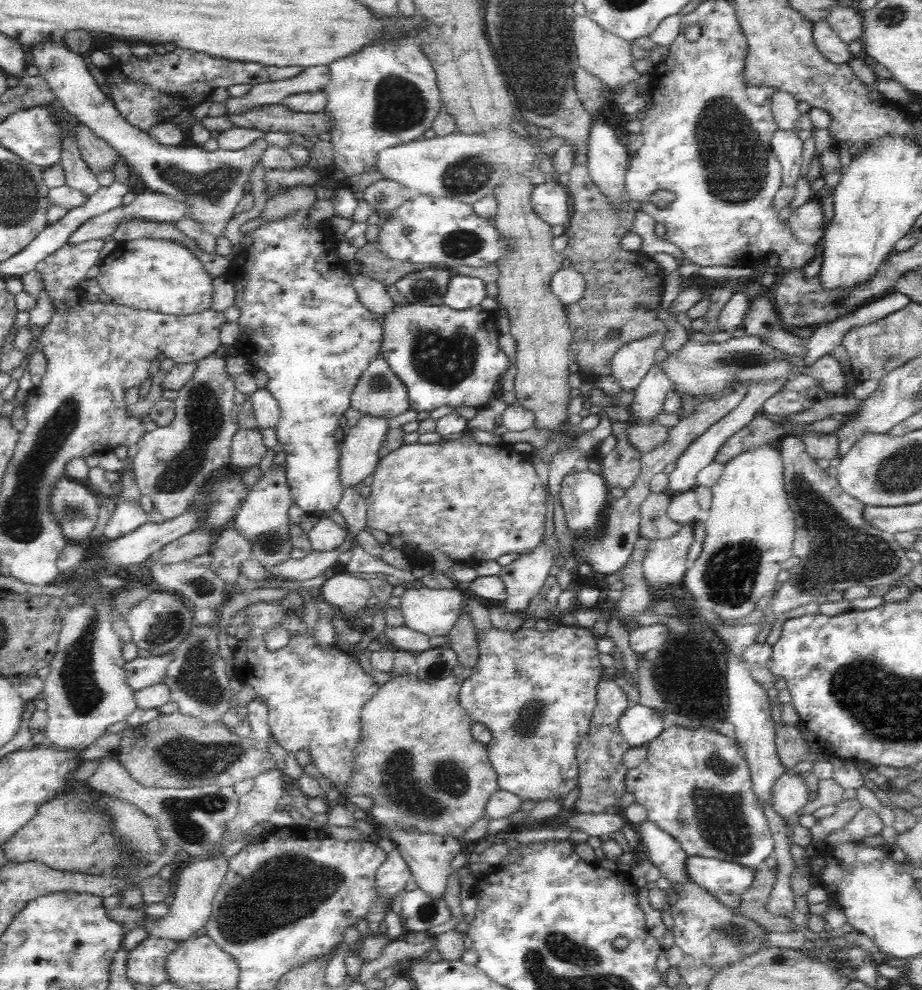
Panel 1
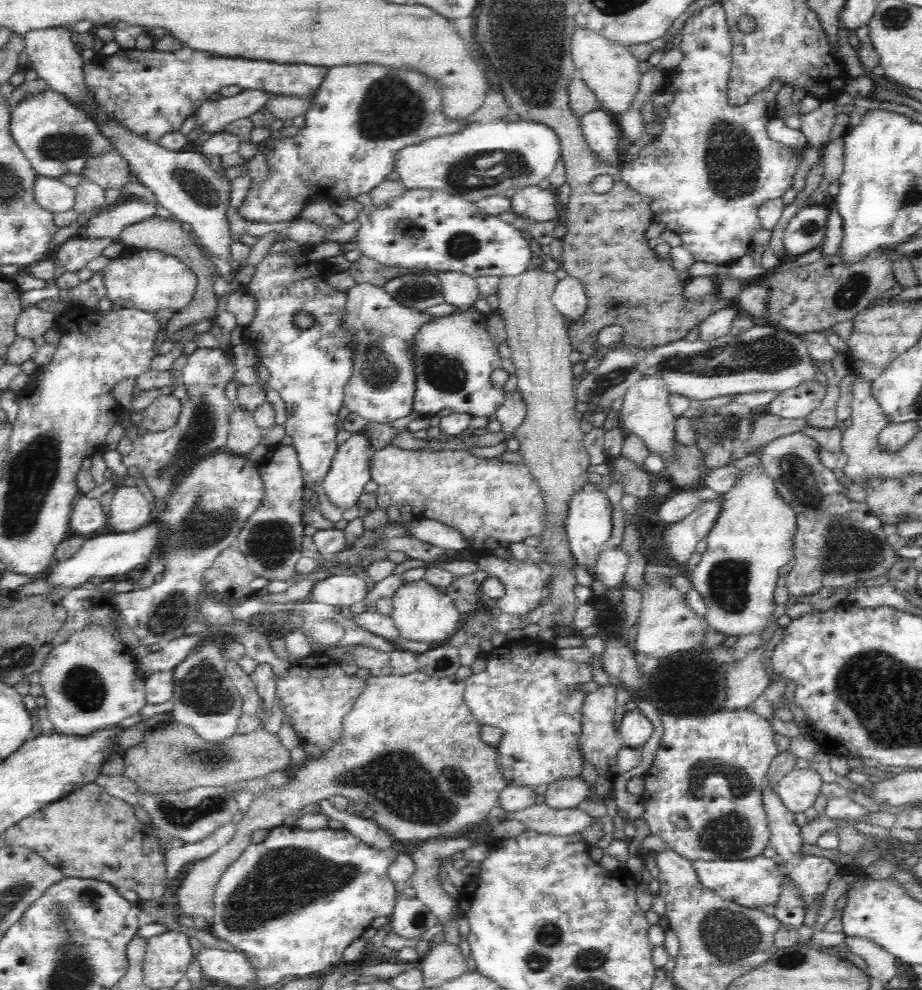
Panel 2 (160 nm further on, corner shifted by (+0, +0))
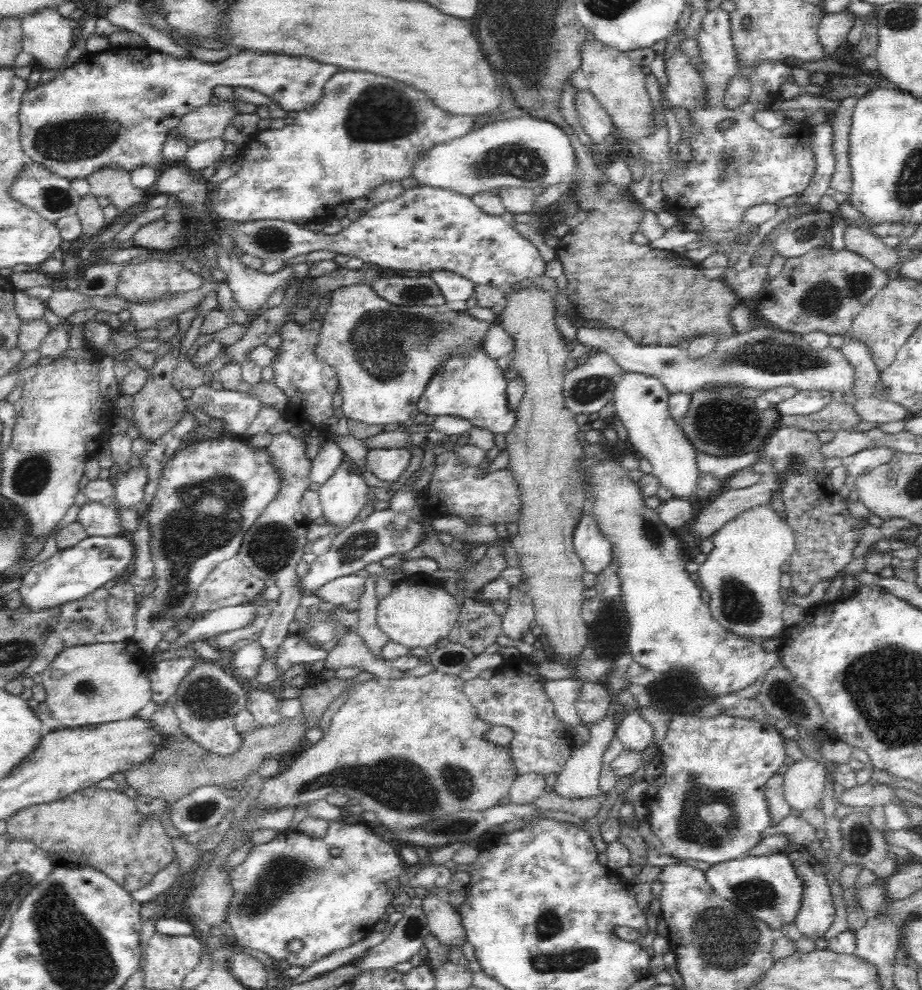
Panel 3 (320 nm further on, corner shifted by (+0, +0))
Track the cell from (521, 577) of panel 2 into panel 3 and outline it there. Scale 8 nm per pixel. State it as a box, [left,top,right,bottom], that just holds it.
[501,587,534,641]

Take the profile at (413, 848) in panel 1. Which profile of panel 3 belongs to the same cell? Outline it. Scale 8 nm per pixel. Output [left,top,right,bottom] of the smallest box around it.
[420,892,467,950]

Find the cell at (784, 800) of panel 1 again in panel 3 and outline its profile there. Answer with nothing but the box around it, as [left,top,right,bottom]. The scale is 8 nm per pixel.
[783,757,827,810]

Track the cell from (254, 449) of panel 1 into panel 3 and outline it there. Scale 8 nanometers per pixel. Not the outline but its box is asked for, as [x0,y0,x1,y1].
[188,384,263,438]

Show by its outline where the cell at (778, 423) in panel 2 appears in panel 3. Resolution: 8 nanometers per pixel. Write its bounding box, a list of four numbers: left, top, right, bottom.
[778,398,863,434]

